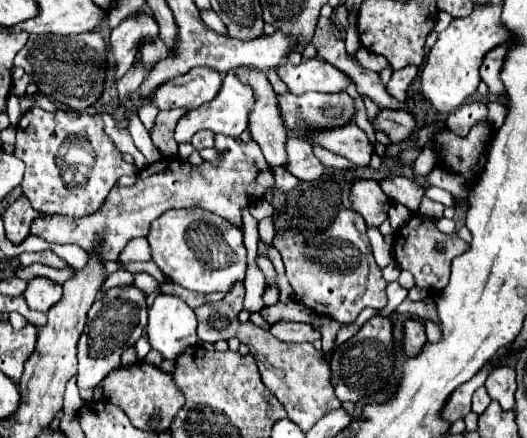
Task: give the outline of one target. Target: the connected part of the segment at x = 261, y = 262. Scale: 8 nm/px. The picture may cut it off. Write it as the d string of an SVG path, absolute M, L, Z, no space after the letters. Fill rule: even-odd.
M258 257L258 267L262 269L264 277L270 281L270 287L276 287L276 279L278 279L278 275L276 275L276 269L274 269L274 265L272 265L268 259L264 259L264 257Z

